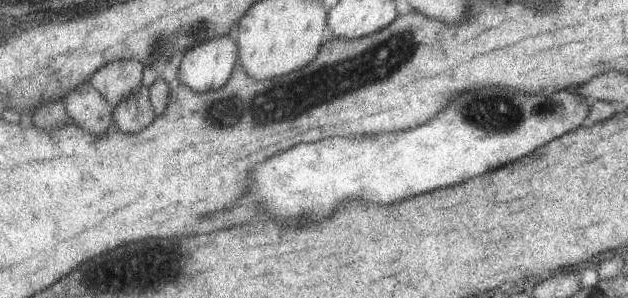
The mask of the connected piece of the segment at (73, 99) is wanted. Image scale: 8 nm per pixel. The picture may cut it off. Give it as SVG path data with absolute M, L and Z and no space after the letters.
M91 82L71 91L66 102L73 119L94 133L107 133L116 121L115 108Z

